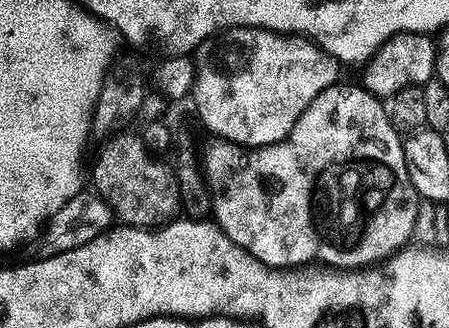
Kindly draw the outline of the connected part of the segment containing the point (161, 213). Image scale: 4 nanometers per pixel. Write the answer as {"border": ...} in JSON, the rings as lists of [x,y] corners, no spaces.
{"border":[[[121,131],[104,144],[104,154],[92,173],[92,181],[95,192],[111,205],[115,220],[138,229],[154,229],[177,220],[181,212],[177,174],[168,170],[163,160],[151,156],[143,136]]]}

